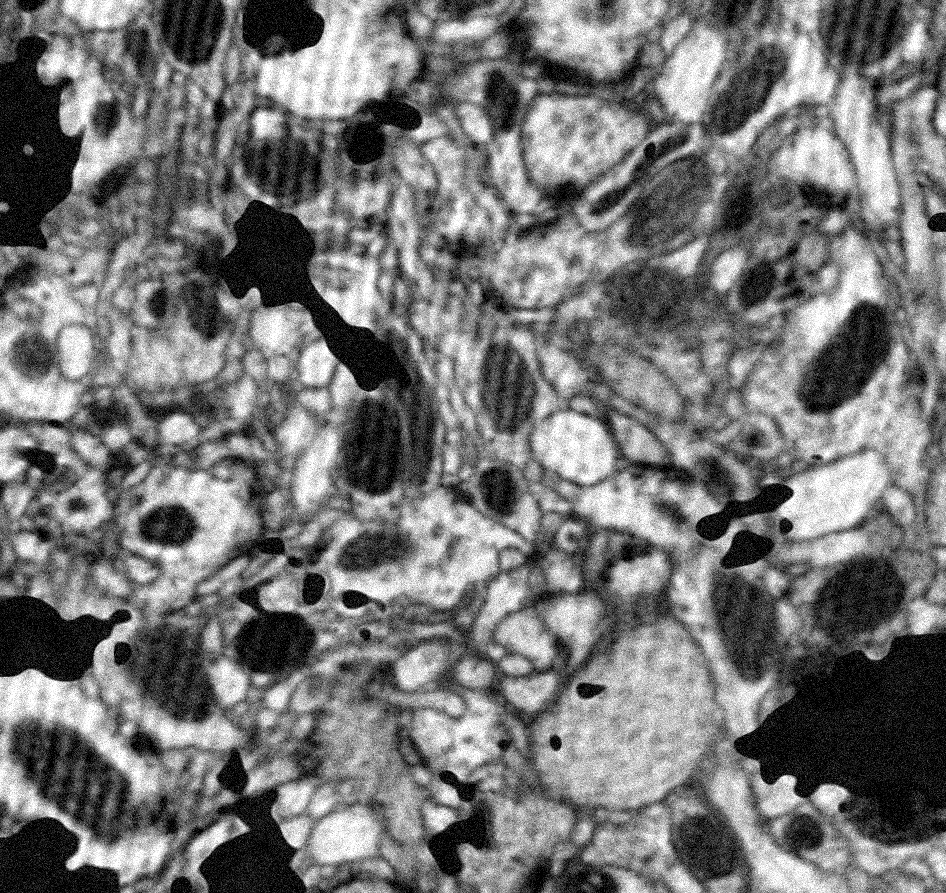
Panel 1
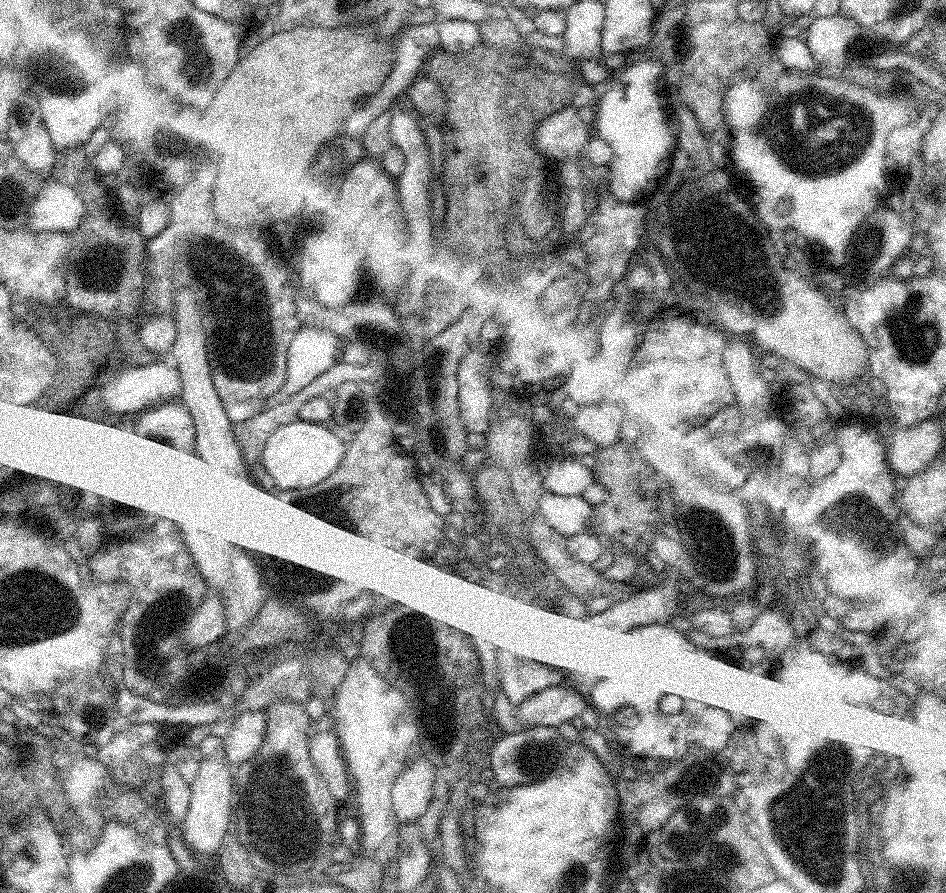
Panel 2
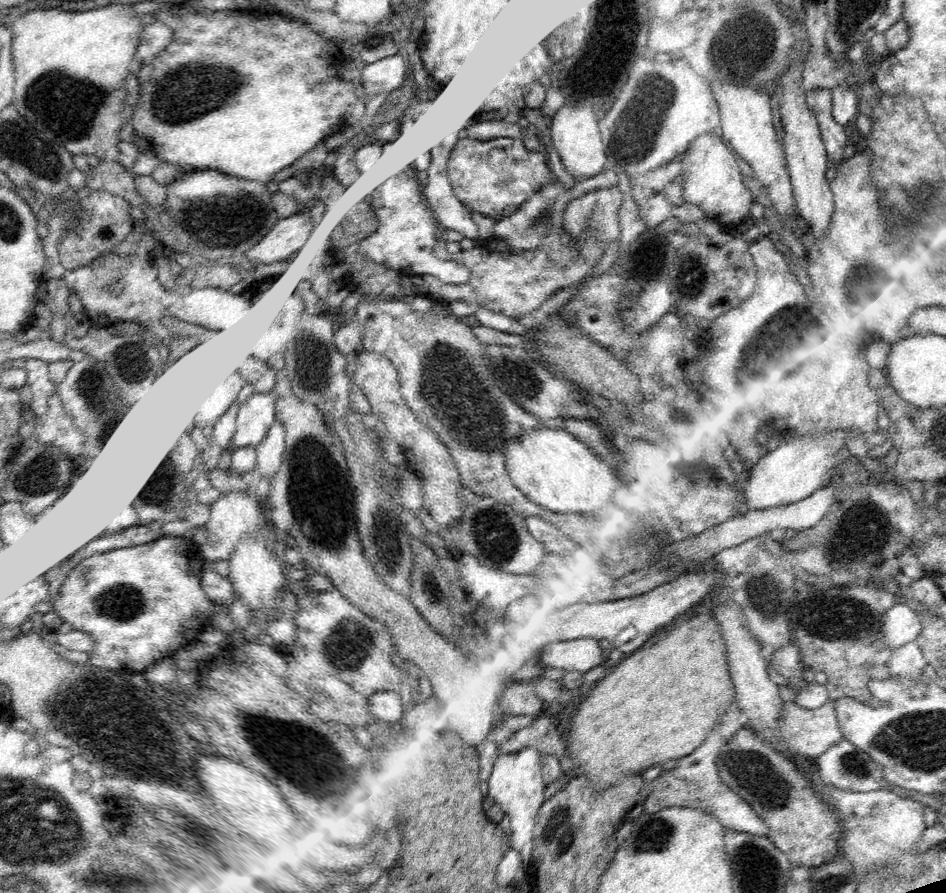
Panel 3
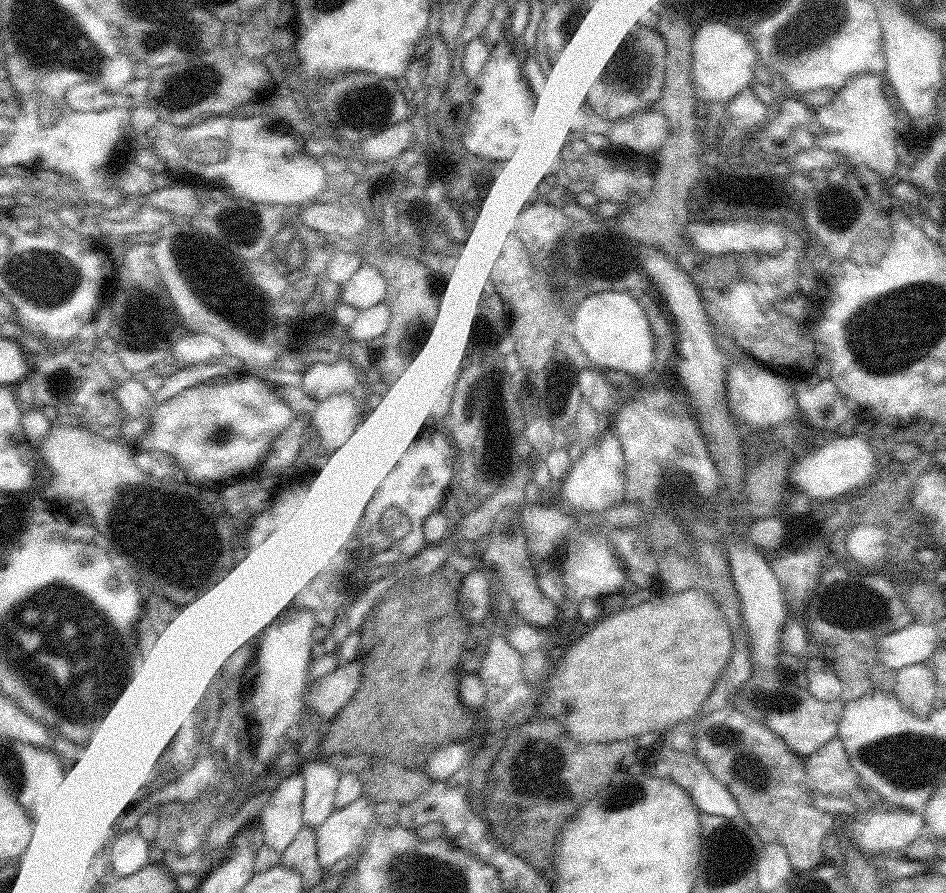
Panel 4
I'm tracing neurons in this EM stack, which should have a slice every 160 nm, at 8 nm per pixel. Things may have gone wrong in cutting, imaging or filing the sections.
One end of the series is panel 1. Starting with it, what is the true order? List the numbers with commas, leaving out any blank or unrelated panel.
1, 3, 4, 2

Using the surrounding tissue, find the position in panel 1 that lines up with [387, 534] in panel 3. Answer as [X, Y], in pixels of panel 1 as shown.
[418, 479]

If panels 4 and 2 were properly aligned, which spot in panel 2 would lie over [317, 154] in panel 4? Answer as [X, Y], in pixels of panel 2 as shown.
[594, 709]

